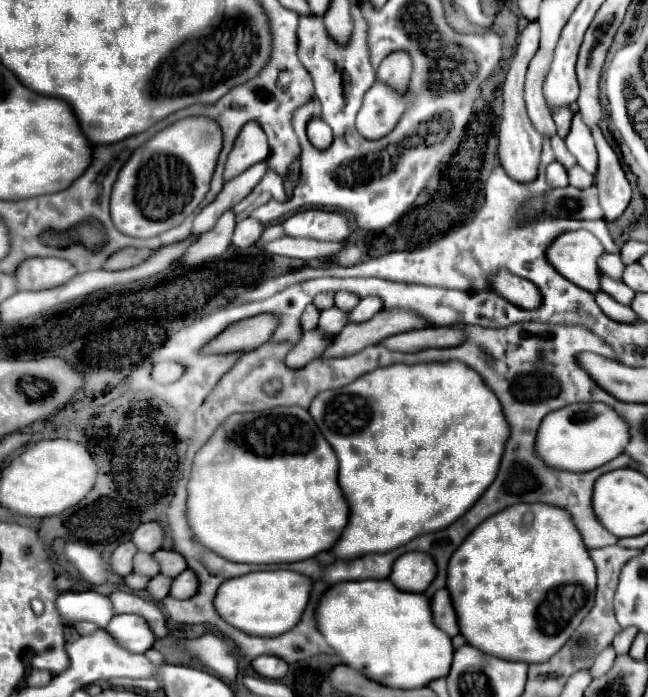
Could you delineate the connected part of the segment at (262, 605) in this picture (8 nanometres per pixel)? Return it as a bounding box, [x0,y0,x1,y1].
[216,571,312,635]

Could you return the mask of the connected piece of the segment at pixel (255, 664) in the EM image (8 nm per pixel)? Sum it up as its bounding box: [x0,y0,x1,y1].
[250,655,288,679]

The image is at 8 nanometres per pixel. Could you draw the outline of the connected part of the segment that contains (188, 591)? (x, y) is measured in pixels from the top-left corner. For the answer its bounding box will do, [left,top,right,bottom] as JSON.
[168,569,198,599]

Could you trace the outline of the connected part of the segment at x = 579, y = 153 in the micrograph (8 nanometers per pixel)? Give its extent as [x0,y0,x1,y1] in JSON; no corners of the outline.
[566,113,596,173]

